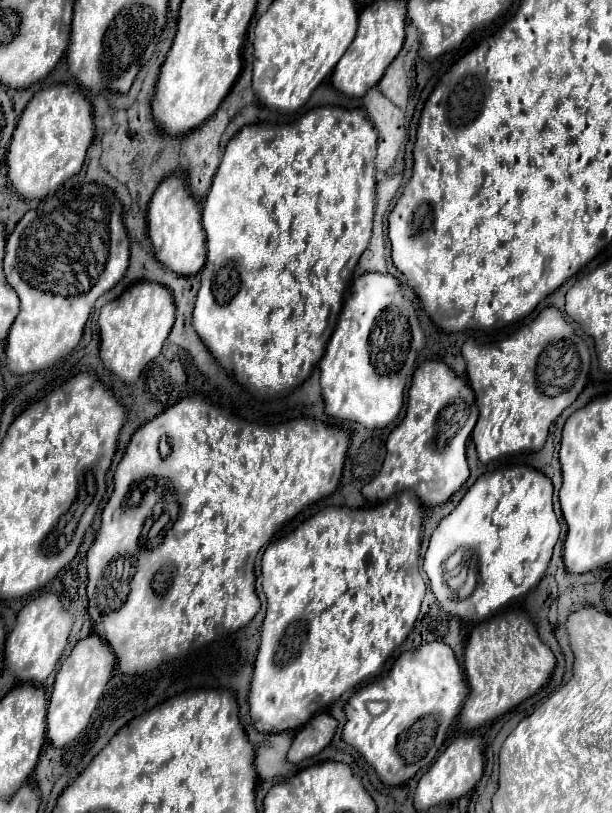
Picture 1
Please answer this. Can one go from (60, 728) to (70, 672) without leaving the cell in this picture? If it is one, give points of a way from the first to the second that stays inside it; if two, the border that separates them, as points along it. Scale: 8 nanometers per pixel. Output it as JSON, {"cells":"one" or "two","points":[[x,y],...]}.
{"cells":"one","points":[[53,711]]}

